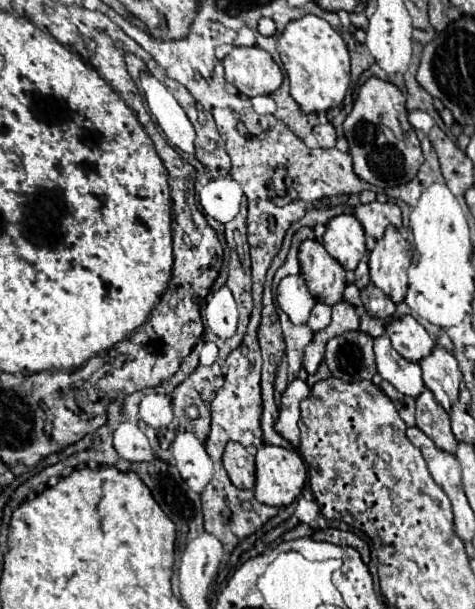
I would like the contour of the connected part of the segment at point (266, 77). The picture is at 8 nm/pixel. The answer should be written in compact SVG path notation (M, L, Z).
M257 45L233 47L221 63L225 67L225 81L233 83L247 97L271 95L283 81L279 65Z

